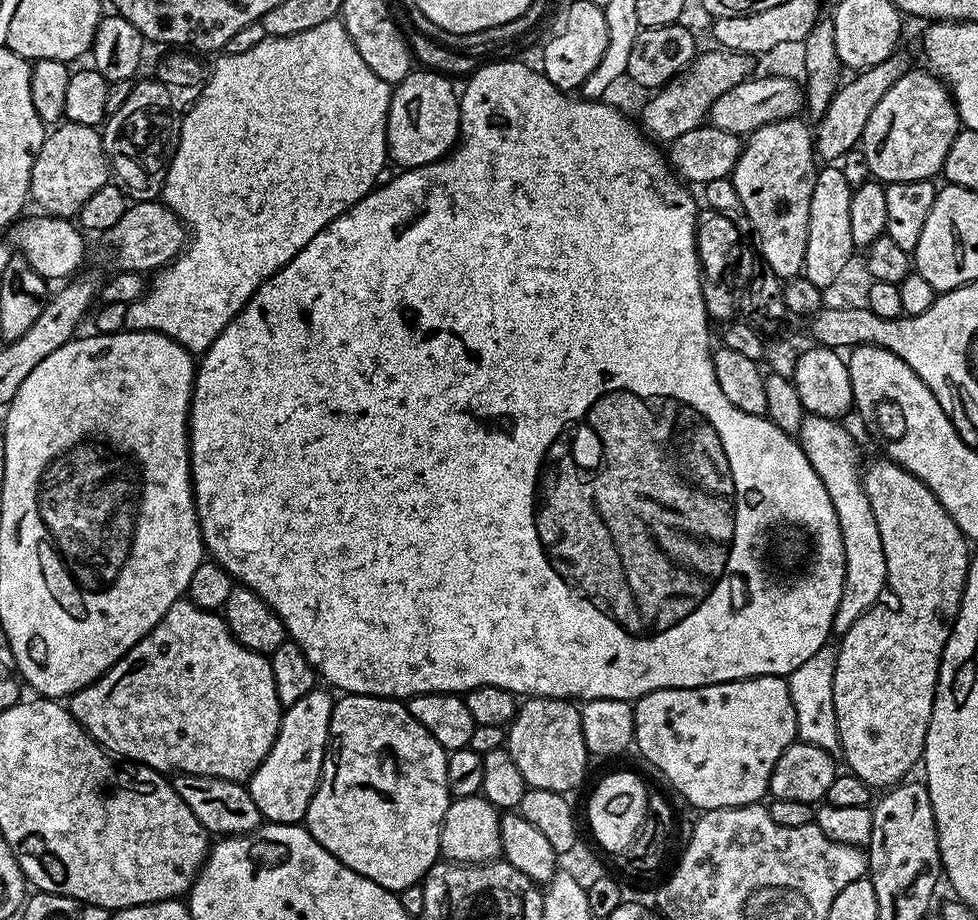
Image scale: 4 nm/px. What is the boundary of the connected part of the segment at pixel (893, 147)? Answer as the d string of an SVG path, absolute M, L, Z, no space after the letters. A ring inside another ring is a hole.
M909 70L874 106L870 122L866 122L862 147L864 160L877 181L897 184L911 180L932 180L943 169L946 154L954 138L962 130L956 103L948 85L931 71Z

